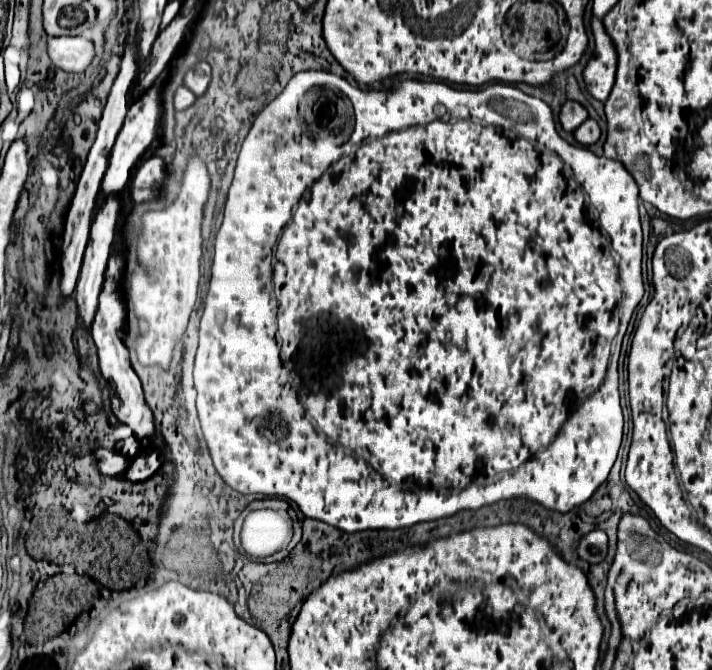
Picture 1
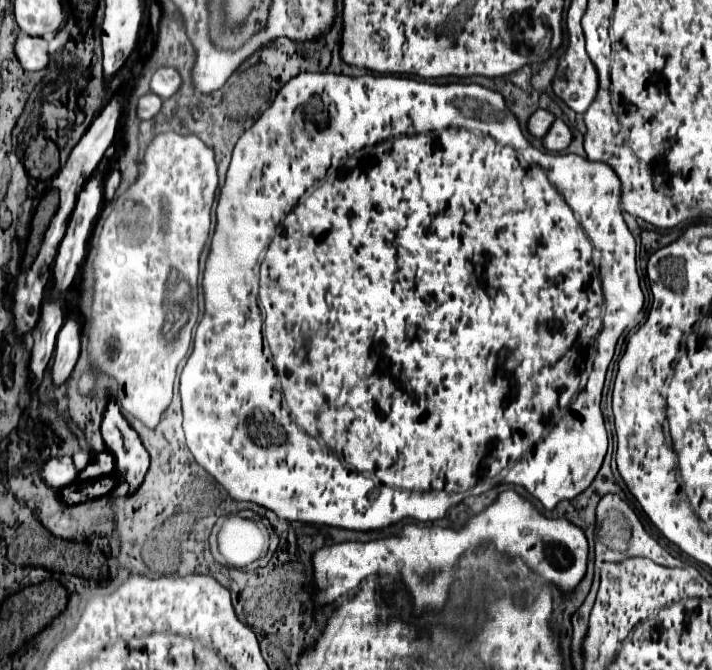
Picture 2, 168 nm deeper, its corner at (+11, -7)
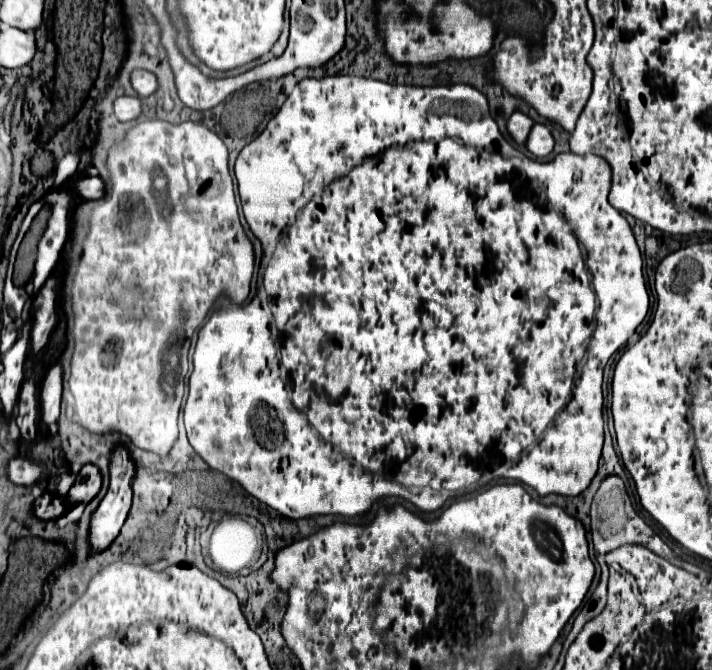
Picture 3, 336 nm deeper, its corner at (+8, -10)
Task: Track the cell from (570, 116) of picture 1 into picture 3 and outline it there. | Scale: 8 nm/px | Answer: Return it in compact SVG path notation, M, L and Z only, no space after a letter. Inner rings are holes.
M514 112L514 114L508 118L506 128L508 128L508 134L512 136L512 140L514 140L516 144L524 144L524 140L528 138L528 132L530 132L530 128L532 128L532 120L530 120L526 114L522 114L522 112Z

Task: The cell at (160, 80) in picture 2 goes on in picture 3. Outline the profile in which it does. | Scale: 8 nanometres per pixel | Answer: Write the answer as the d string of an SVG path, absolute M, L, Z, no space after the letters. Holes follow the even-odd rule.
M134 70L130 74L130 82L140 98L146 98L156 90L156 76L152 76L152 72L146 70Z

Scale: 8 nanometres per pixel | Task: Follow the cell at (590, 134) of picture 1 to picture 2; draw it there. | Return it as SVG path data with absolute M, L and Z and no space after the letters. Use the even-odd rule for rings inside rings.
M557 119L543 139L545 147L551 151L565 151L571 145L571 141L573 141L573 133L563 119Z

